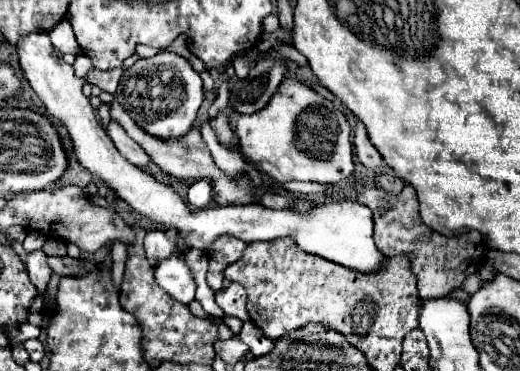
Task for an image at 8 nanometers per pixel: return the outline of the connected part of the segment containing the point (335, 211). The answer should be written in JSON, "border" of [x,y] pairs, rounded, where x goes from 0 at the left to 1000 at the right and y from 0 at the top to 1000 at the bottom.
{"border":[[[90,89],[44,94],[33,111],[33,148],[37,148],[37,170],[40,170],[40,191],[48,213],[56,218],[60,240],[90,288],[94,315],[121,326],[121,337],[129,342],[137,380],[144,391],[152,439],[167,461],[175,461],[187,482],[194,482],[202,504],[210,504],[221,526],[244,542],[260,574],[287,585],[294,596],[306,596],[306,601],[333,606],[340,628],[367,666],[398,671],[421,633],[448,633],[475,655],[560,639],[583,677],[625,693],[667,725],[683,725],[694,736],[737,730],[744,693],[725,671],[717,650],[717,574],[710,558],[694,553],[690,542],[679,542],[679,536],[625,542],[625,547],[606,553],[590,580],[567,574],[560,563],[529,569],[506,553],[463,553],[463,558],[440,553],[440,558],[417,558],[417,563],[367,569],[352,547],[352,536],[340,520],[333,520],[329,504],[302,493],[290,472],[252,445],[237,418],[225,412],[202,348],[190,337],[187,310],[171,278],[171,261],[160,256],[163,218],[144,208],[140,181],[113,154]]]}

